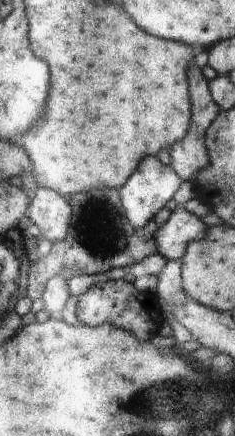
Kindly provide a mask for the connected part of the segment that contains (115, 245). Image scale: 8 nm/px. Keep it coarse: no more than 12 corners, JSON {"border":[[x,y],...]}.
{"border":[[117,191],[80,192],[67,238],[33,262],[26,294],[69,280],[138,270],[158,251],[164,208],[135,230]]}

